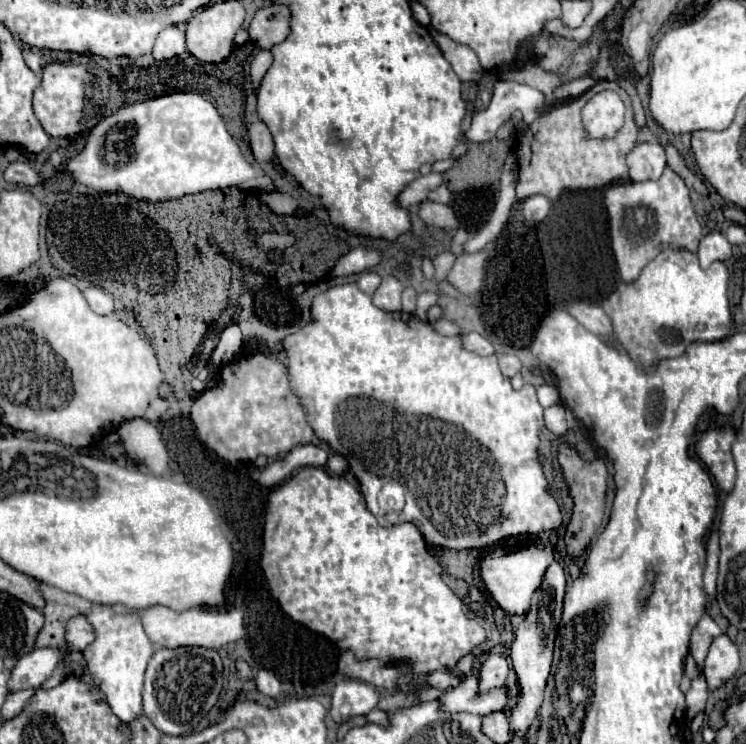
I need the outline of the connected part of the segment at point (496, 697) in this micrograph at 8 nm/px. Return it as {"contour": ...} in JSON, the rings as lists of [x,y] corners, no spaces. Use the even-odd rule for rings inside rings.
{"contour":[[[466,676],[466,680],[450,692],[440,696],[440,710],[444,712],[470,712],[470,714],[490,714],[504,710],[508,706],[508,694],[504,688],[492,690],[488,694],[478,694],[478,678]]]}

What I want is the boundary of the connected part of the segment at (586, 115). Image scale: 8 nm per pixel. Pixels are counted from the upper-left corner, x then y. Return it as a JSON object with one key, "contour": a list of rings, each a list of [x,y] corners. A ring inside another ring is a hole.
{"contour":[[[602,90],[586,102],[580,116],[588,138],[610,140],[624,126],[624,102],[616,92]]]}

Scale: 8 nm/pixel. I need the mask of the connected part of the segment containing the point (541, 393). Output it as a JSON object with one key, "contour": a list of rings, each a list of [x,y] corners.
{"contour":[[[544,384],[542,388],[538,388],[538,398],[540,398],[540,404],[542,406],[552,406],[552,404],[558,402],[558,392]]]}

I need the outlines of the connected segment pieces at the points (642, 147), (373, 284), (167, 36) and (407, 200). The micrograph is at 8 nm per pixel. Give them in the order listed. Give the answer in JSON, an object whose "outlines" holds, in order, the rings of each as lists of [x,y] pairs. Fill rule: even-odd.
{"outlines":[[[[642,142],[636,144],[632,154],[628,154],[628,170],[630,180],[658,180],[668,164],[666,150],[658,142]]],[[[366,272],[358,280],[358,288],[364,290],[366,294],[374,294],[374,290],[378,288],[378,284],[380,284],[380,276],[374,274],[374,272]]],[[[170,26],[166,30],[162,30],[156,38],[152,56],[156,60],[168,60],[168,58],[182,58],[187,56],[186,36],[184,30],[178,26]]],[[[430,172],[426,176],[420,176],[416,182],[408,184],[408,188],[400,194],[400,204],[406,208],[410,206],[418,206],[422,204],[424,200],[428,200],[428,194],[432,190],[436,190],[438,186],[442,186],[446,180],[444,180],[444,174],[438,174],[438,172]]]]}

